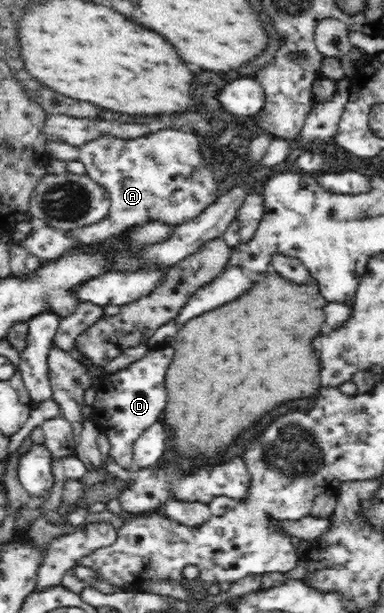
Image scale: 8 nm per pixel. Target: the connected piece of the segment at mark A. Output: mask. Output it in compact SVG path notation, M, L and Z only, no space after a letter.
M165 127L138 139L118 139L102 133L82 145L70 145L52 136L45 149L54 160L83 163L86 174L108 191L110 208L104 219L65 231L66 236L81 244L100 243L148 219L182 226L203 213L220 195L212 167L200 157L202 137L192 132Z

